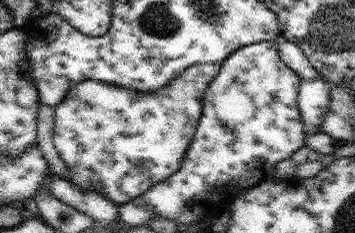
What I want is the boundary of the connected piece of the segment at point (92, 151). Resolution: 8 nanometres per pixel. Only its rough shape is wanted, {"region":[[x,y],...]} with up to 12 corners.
{"region":[[219,67],[160,91],[77,83],[53,142],[122,204],[182,167]]}

